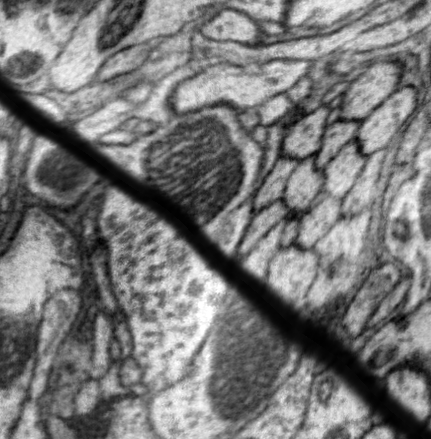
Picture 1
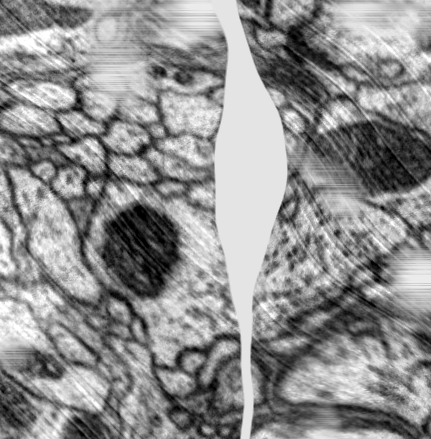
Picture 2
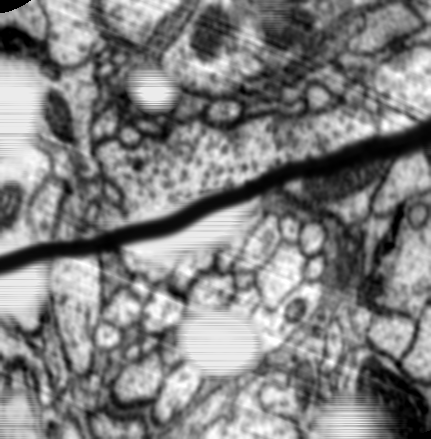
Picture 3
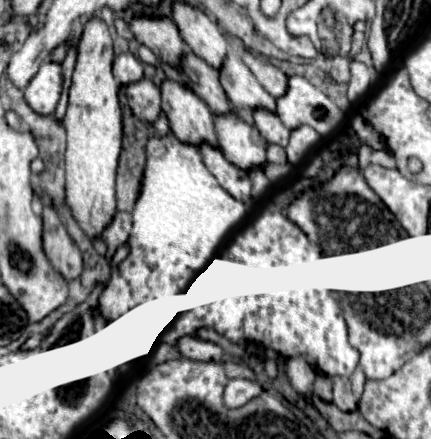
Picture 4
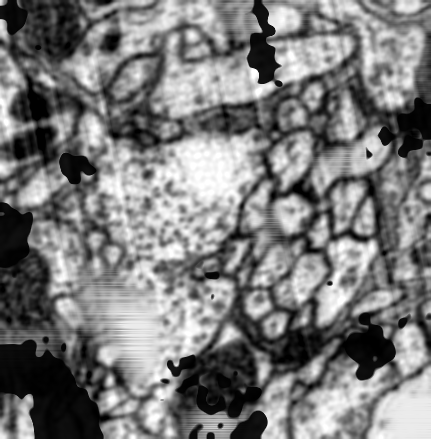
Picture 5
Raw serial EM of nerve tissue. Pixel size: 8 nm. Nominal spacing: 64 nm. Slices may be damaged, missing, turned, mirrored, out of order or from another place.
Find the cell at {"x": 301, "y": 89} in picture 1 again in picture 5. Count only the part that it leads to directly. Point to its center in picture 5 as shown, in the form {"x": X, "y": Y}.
{"x": 314, "y": 96}

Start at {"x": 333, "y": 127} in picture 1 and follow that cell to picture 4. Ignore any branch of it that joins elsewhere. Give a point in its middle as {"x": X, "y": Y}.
{"x": 198, "y": 75}

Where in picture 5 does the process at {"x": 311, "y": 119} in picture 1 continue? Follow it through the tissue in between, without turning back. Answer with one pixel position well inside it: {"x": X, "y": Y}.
{"x": 291, "y": 159}

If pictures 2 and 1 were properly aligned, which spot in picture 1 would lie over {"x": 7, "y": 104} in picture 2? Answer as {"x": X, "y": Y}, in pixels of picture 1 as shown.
{"x": 388, "y": 88}

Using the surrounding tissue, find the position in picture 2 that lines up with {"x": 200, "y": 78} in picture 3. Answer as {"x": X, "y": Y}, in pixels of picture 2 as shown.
{"x": 310, "y": 362}

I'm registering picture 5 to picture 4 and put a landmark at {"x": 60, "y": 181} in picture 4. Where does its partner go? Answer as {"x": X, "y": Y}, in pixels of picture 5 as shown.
{"x": 187, "y": 58}

